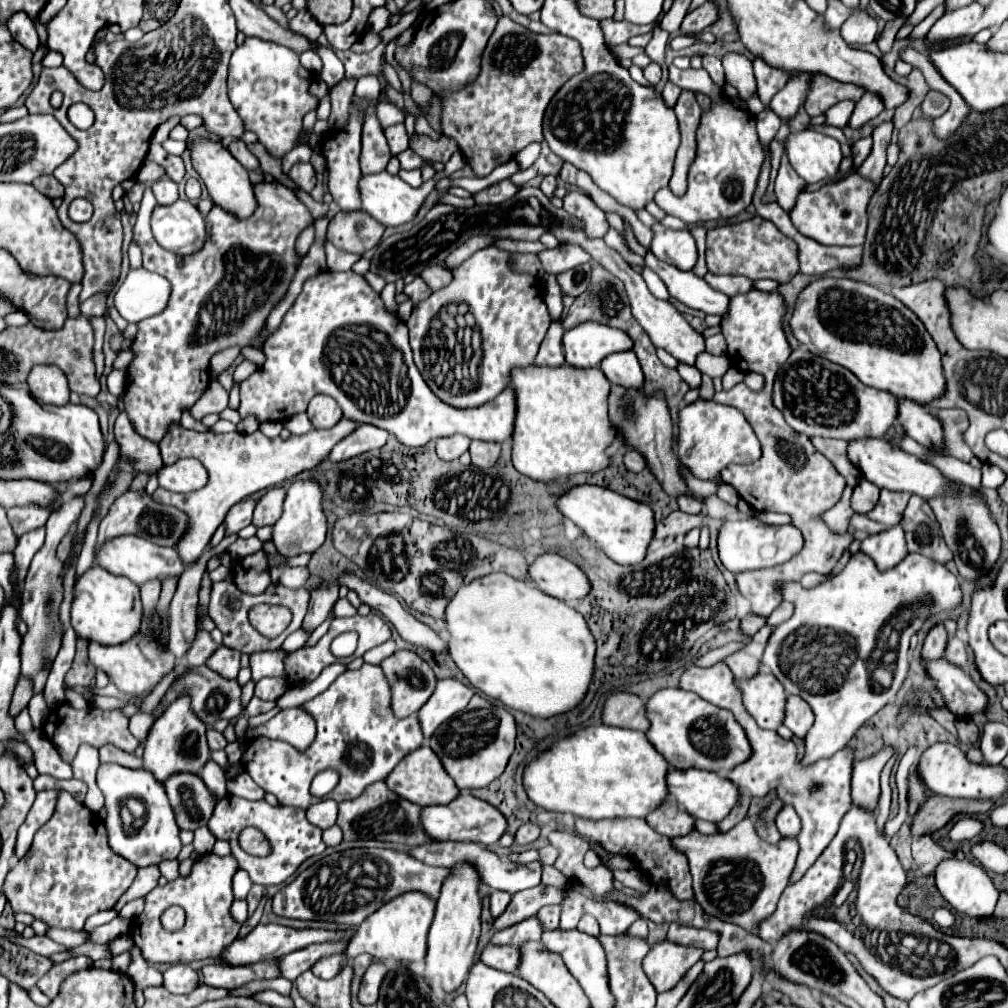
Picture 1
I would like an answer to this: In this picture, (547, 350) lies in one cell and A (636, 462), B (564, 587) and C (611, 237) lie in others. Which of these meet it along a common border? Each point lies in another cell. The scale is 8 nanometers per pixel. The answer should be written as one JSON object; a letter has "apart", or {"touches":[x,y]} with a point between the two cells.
{"A":"apart","B":"apart","C":"apart"}

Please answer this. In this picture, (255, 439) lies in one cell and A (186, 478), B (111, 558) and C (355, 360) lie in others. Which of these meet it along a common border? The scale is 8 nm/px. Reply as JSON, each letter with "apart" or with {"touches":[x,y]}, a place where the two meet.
{"A":{"touches":[190,491]},"B":{"touches":[178,557]},"C":{"touches":[351,419]}}

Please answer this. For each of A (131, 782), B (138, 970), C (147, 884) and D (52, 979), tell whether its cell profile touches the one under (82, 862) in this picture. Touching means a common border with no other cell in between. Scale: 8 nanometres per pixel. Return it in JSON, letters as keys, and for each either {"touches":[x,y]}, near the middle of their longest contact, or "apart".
{"A":{"touches":[116,851]},"B":"apart","C":{"touches":[126,889]},"D":"apart"}

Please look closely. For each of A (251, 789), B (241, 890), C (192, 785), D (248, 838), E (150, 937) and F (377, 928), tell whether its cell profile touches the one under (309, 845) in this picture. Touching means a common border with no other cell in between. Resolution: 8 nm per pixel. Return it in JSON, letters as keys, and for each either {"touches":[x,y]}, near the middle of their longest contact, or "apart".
{"A":{"touches":[244,797]},"B":{"touches":[248,874]},"C":{"touches":[212,813]},"D":{"touches":[247,828]},"E":{"touches":[236,860]},"F":"apart"}

